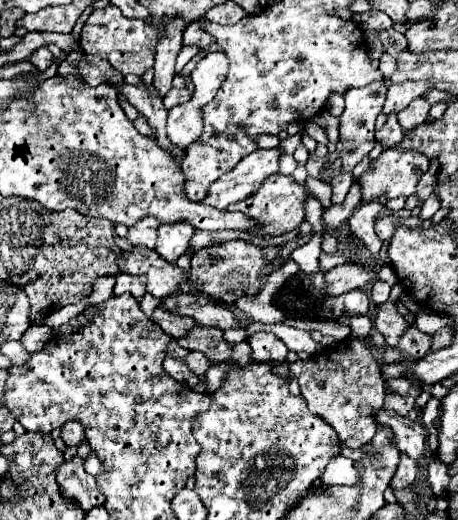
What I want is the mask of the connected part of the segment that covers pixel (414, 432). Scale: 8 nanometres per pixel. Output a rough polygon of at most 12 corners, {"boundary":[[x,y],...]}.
{"boundary":[[379,409],[375,423],[391,427],[395,447],[411,459],[425,453],[427,431],[395,411]]}

